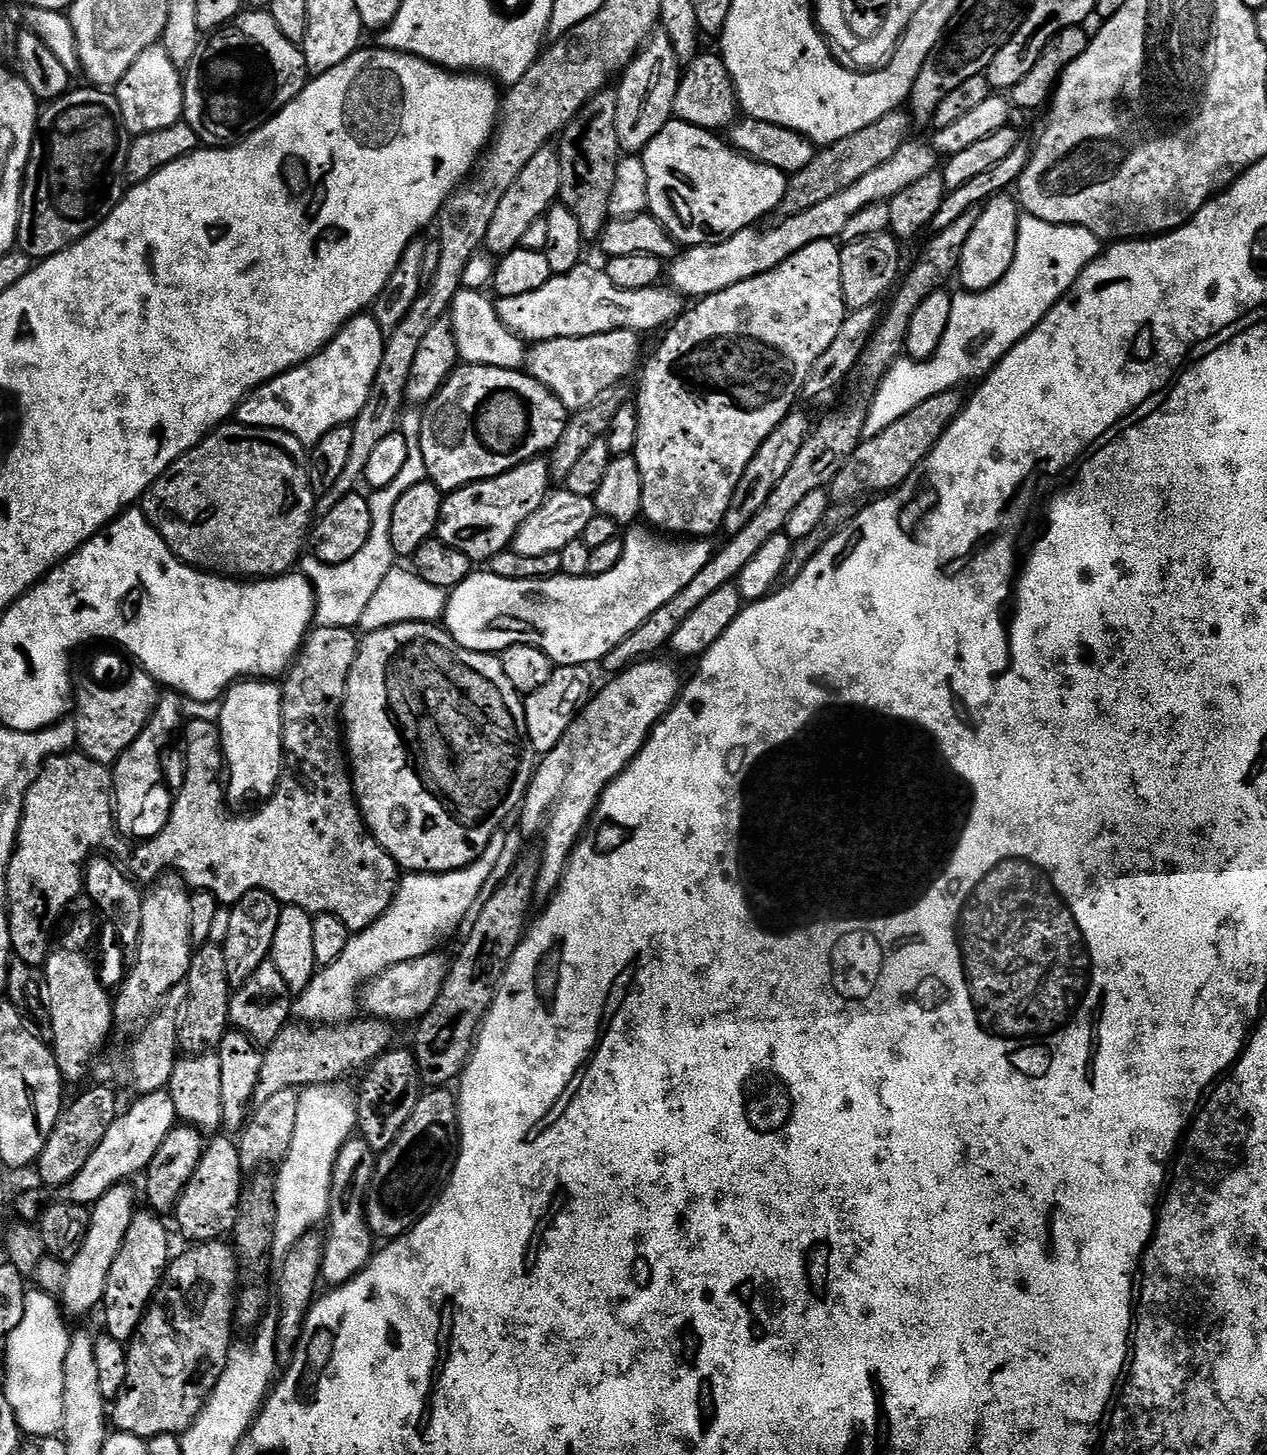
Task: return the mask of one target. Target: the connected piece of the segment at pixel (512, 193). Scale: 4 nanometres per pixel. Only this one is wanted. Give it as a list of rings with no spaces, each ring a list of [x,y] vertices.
[[[545,146],[522,166],[522,174],[514,178],[514,186],[502,194],[502,202],[498,202],[498,210],[494,213],[494,219],[490,221],[490,230],[486,230],[484,239],[487,251],[493,257],[505,256],[507,252],[521,247],[524,243],[526,230],[530,230],[535,220],[543,220],[557,203],[560,187],[562,186],[562,166],[560,165],[560,153],[555,147]]]

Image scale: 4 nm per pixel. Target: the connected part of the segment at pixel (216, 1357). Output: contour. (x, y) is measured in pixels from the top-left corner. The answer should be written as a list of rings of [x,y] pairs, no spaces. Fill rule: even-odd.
[[[223,1239],[193,1243],[177,1260],[175,1257],[169,1263],[154,1297],[155,1306],[149,1307],[139,1330],[126,1348],[126,1382],[119,1396],[115,1397],[113,1404],[116,1405],[110,1408],[110,1424],[115,1431],[145,1438],[163,1432],[183,1434],[195,1422],[218,1378],[230,1363],[237,1304],[237,1271],[236,1249]]]

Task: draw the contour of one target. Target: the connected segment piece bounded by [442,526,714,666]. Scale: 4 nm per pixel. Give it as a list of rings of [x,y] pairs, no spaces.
[[[632,526],[627,529],[628,536],[625,535],[623,537],[624,553],[618,562],[618,566],[614,566],[614,570],[610,570],[601,576],[566,576],[557,574],[555,576],[547,576],[544,580],[515,580],[514,578],[498,578],[498,574],[494,574],[491,570],[484,570],[484,572],[480,572],[480,570],[473,571],[472,575],[464,579],[459,586],[451,589],[448,605],[442,617],[443,627],[462,647],[466,650],[474,650],[475,652],[499,654],[515,644],[532,644],[546,653],[551,658],[553,665],[556,666],[578,666],[579,664],[592,666],[595,665],[595,660],[596,663],[603,661],[604,657],[610,654],[610,650],[617,648],[630,633],[638,630],[638,626],[642,626],[647,622],[650,614],[654,614],[654,610],[658,610],[658,606],[670,602],[670,598],[674,598],[674,594],[678,594],[678,590],[690,586],[690,582],[694,579],[694,574],[699,574],[706,566],[706,562],[710,562],[710,558],[714,554],[714,547],[712,548],[711,544],[713,541],[711,539],[665,538],[659,531],[653,530],[651,527],[640,527]]]

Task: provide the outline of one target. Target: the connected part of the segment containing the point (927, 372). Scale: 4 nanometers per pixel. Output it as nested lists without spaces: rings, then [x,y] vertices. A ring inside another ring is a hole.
[[[1021,215],[1018,242],[1010,270],[994,286],[981,292],[961,291],[953,295],[950,322],[938,348],[928,360],[900,358],[875,385],[876,392],[868,404],[865,437],[882,434],[886,426],[894,426],[904,412],[922,406],[934,394],[959,389],[967,380],[979,381],[1030,330],[1042,322],[1044,315],[1071,290],[1074,282],[1102,251],[1102,241],[1090,230],[1073,224],[1051,224],[1042,218]]]

